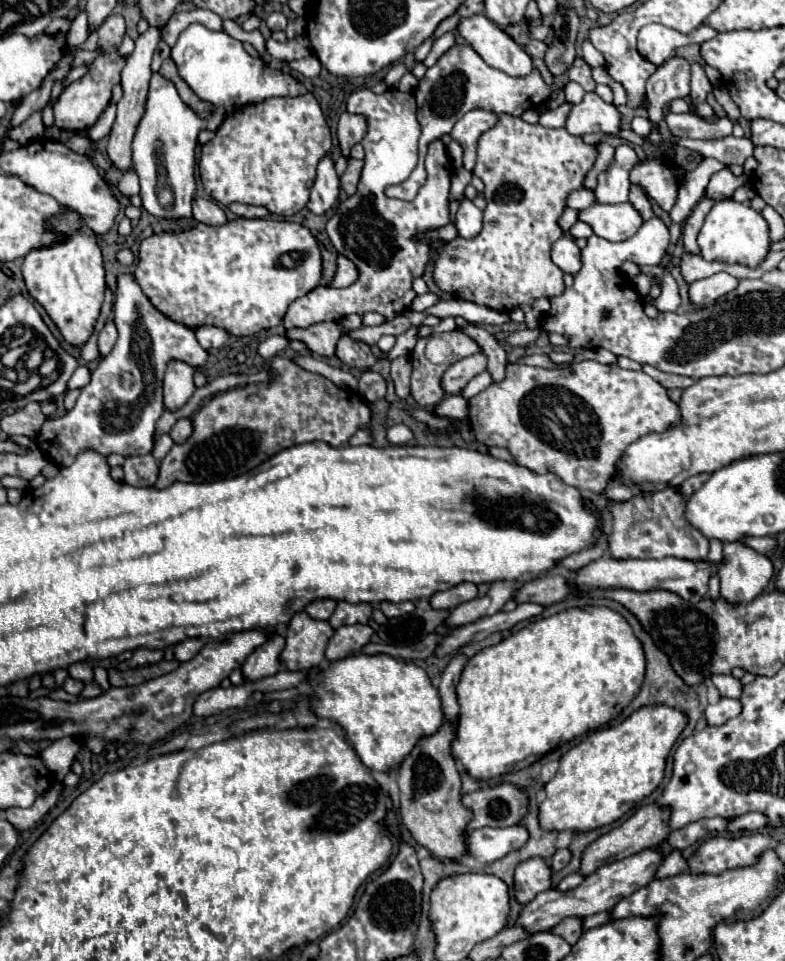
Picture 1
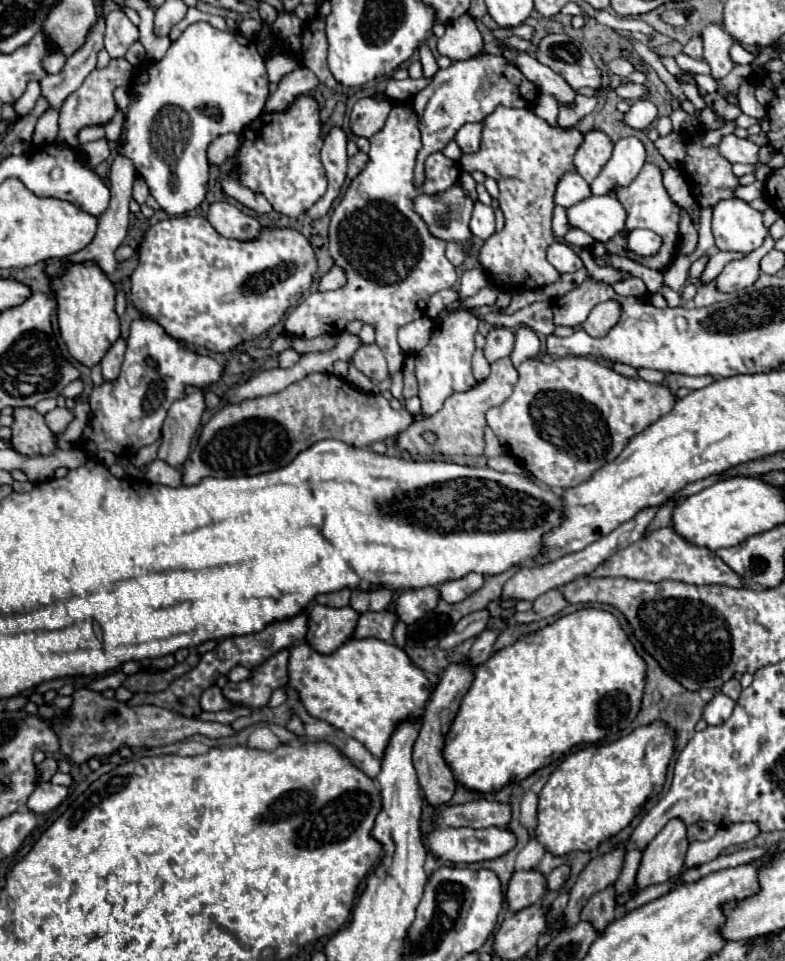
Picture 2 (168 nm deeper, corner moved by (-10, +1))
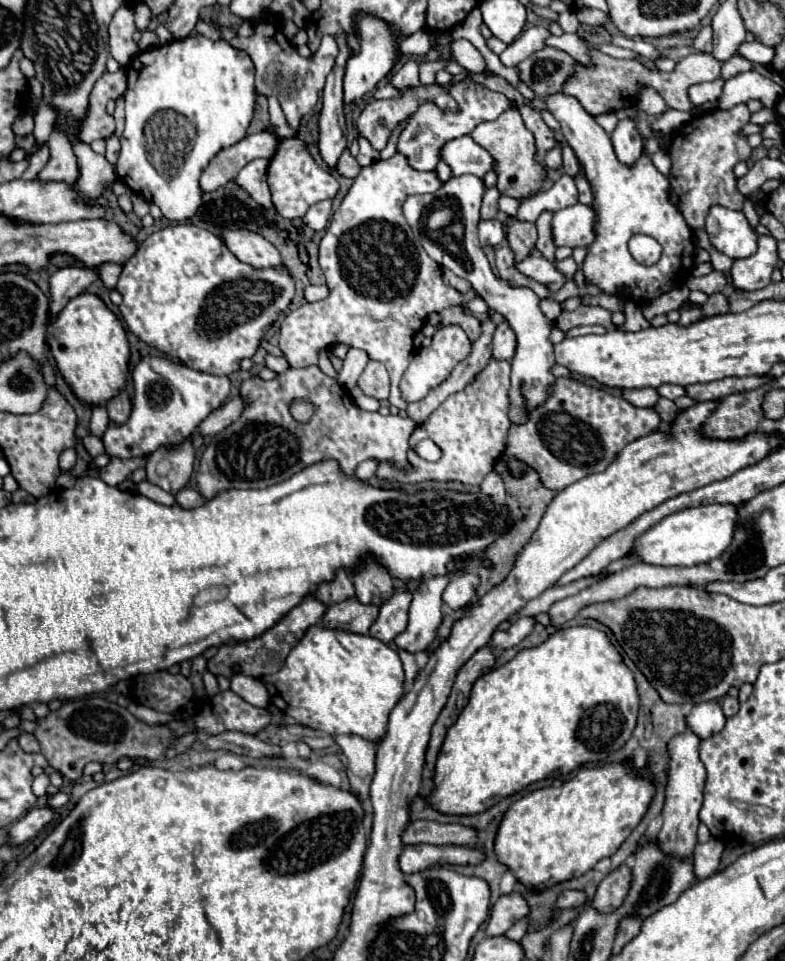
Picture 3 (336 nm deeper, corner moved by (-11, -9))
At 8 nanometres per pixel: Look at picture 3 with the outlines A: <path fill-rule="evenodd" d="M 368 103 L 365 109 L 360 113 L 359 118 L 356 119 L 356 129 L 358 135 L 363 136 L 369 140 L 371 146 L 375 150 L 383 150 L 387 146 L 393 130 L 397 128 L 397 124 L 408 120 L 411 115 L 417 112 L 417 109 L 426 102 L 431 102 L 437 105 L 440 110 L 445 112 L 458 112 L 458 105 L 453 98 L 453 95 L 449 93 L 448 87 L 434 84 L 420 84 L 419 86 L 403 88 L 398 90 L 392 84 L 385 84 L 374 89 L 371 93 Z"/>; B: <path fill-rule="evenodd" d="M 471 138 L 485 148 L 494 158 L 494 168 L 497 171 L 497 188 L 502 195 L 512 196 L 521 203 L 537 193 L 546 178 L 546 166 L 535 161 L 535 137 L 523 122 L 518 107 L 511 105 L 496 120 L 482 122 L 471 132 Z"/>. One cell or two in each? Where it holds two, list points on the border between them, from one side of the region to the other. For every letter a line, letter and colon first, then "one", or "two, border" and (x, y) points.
A: two, border (400, 90), (394, 97), (370, 99)
B: one

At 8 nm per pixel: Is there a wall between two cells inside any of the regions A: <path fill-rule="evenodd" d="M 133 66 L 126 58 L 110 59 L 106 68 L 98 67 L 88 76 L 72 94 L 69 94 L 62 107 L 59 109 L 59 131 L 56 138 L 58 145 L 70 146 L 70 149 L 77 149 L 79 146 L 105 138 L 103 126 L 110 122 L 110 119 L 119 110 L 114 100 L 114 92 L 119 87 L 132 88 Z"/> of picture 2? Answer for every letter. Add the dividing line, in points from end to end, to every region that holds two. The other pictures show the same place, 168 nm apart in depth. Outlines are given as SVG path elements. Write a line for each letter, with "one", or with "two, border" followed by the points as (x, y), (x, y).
A: two, border (102, 127), (96, 124), (81, 128), (76, 135), (76, 141), (79, 145)

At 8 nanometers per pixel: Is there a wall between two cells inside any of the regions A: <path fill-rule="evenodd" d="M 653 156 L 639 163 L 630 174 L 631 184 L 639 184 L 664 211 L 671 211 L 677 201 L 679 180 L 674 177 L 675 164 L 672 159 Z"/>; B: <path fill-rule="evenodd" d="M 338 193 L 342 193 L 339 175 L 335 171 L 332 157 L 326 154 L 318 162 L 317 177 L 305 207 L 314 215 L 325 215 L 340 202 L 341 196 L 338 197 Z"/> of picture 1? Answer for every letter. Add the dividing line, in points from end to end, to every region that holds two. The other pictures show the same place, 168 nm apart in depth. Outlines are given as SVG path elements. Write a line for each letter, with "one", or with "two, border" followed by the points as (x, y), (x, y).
A: one
B: one

